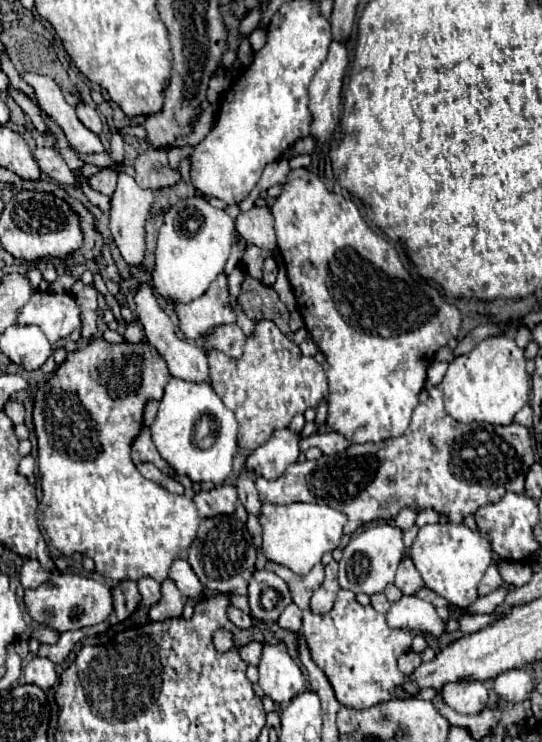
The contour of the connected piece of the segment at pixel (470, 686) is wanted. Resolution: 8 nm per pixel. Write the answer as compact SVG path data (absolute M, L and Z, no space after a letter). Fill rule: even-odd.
M478 680L448 682L440 688L440 696L450 708L454 708L460 714L476 714L488 704L488 690Z

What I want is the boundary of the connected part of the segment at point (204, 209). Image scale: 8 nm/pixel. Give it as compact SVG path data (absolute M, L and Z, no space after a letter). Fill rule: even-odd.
M200 196L178 200L164 212L164 222L158 232L152 270L154 292L172 304L188 304L200 298L212 280L224 272L232 248L232 234L234 220L224 210L210 206L208 200Z

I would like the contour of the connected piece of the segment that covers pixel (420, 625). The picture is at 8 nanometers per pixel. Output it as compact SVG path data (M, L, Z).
M402 596L386 612L390 628L396 630L422 630L434 636L444 632L444 620L436 614L436 608L420 598Z

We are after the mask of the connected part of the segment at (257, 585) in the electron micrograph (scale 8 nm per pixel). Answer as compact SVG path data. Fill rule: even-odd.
M256 570L252 580L248 582L248 602L250 602L250 614L262 622L276 622L282 610L292 602L290 590L286 588L286 582L278 578L274 572L268 570ZM264 588L274 588L280 594L280 602L274 606L274 610L264 610L260 604L260 594Z

